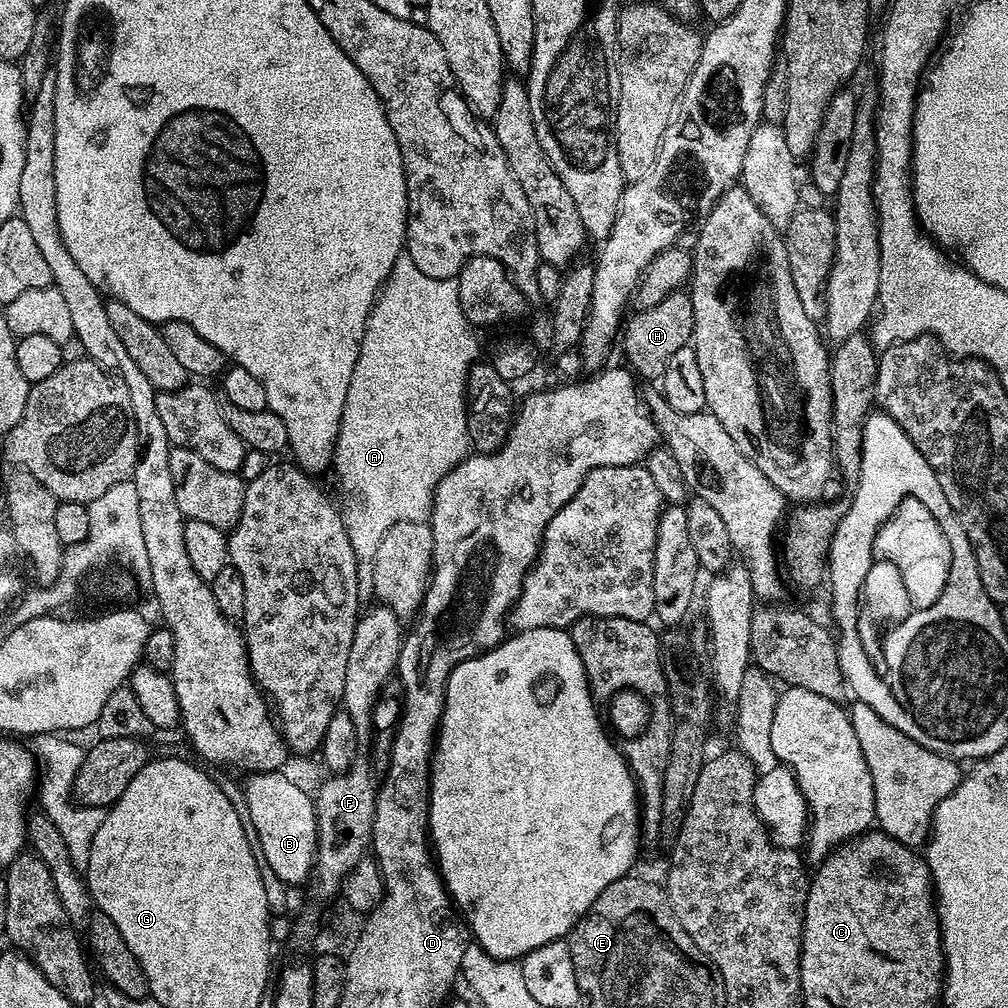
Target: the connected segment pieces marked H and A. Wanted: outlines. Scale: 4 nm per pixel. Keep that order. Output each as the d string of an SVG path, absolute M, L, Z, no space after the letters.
M684 290L672 292L666 298L662 298L658 306L650 306L650 310L645 312L636 312L633 317L633 320L629 319L622 328L627 367L637 377L645 376L648 380L659 381L670 363L670 358L674 358L678 350L689 347L693 339L694 310L691 295Z
M401 254L394 262L392 273L384 281L380 295L376 297L376 305L372 307L372 312L368 316L368 325L362 334L360 343L358 362L354 362L354 374L350 374L350 390L346 390L346 406L342 410L340 429L336 435L336 446L332 453L331 467L336 468L341 482L348 487L348 492L352 495L352 508L345 507L342 515L350 538L350 546L354 546L357 561L371 562L375 558L378 542L382 542L382 534L386 534L386 530L390 530L390 526L398 526L398 522L427 521L432 514L432 499L436 493L438 482L442 482L442 478L446 478L446 474L450 474L450 470L454 470L454 466L458 466L462 461L468 459L470 455L468 371L471 370L472 363L475 362L476 355L480 352L480 344L472 332L475 332L474 326L462 310L457 281L430 278L426 274L422 274L422 270L418 270L418 266L414 266L414 262L407 254Z

